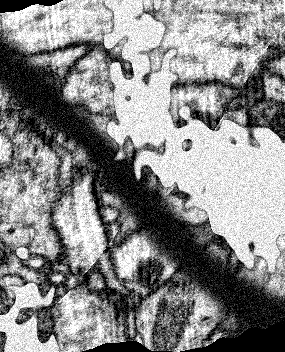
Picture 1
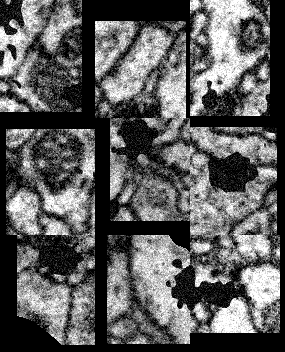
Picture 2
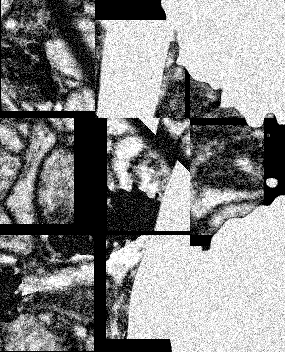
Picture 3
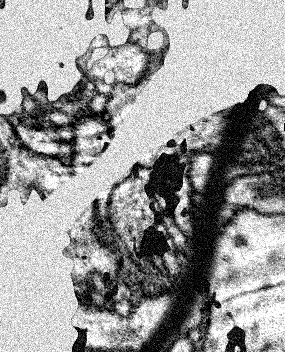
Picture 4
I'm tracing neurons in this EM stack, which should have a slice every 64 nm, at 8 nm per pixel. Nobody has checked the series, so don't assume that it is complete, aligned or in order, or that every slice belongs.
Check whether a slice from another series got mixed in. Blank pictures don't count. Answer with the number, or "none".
none

